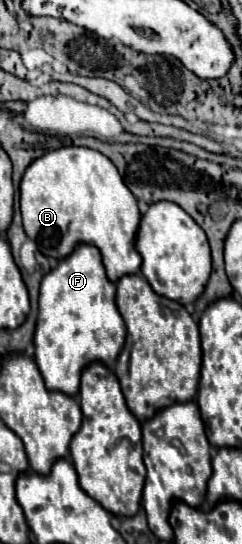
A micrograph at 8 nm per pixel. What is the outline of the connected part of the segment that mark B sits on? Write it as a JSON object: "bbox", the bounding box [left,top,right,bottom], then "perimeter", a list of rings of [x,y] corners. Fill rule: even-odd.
{"bbox":[21,147,141,283],"perimeter":[[[61,147],[35,159],[21,181],[21,213],[23,227],[37,249],[51,259],[65,259],[81,243],[95,245],[101,251],[109,281],[117,283],[123,275],[135,275],[141,269],[141,255],[135,249],[141,213],[135,195],[123,183],[117,167],[99,151],[87,147]]]}

